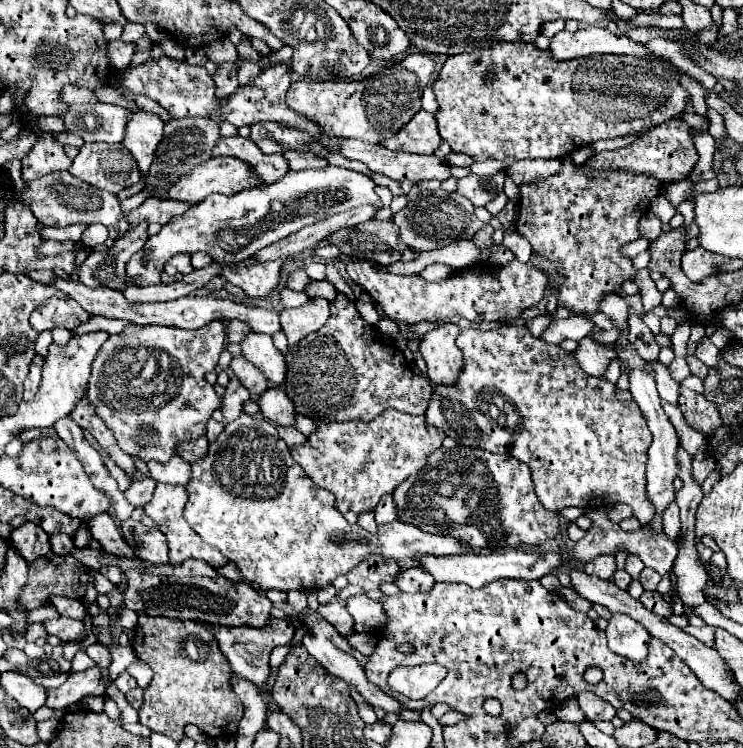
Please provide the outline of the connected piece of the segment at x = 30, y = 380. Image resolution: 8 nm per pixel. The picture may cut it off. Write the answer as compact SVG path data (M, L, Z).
M36 355L36 359L30 365L30 373L24 381L24 401L32 401L42 381L42 355Z

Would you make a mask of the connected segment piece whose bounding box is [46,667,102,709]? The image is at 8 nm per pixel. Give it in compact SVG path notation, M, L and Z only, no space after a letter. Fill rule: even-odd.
M90 667L86 671L72 673L62 687L48 691L46 705L52 709L64 709L68 705L80 703L84 697L88 697L96 691L100 679L102 679L102 675L100 675L98 667Z

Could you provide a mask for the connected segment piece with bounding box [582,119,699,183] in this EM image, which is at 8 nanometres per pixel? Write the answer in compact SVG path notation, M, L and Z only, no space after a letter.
M670 119L664 121L646 133L642 133L634 143L616 149L616 151L606 151L606 153L596 153L588 157L584 163L586 169L582 167L582 173L586 177L600 175L604 171L630 171L630 173L640 173L648 177L656 177L660 183L676 183L689 177L698 162L698 153L689 136L690 127L682 119Z

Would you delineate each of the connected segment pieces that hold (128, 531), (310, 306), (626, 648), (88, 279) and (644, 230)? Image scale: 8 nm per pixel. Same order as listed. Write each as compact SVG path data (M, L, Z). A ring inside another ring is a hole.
M134 519L124 521L120 527L126 545L138 559L154 565L168 563L168 541L158 527L144 527L140 521Z
M322 297L310 299L306 305L296 309L284 309L280 313L282 331L288 337L288 345L304 339L308 333L318 331L330 317L330 303Z
M614 613L606 627L608 647L612 653L630 659L634 665L640 665L648 657L648 633L646 629L628 615Z
M140 223L136 229L128 229L122 239L114 241L110 251L92 251L76 273L78 281L88 287L108 285L110 289L122 291L126 287L126 263L146 243L146 227L146 223Z
M646 213L640 219L640 233L642 237L646 237L648 241L654 241L660 233L662 233L662 221L654 215L654 213Z

